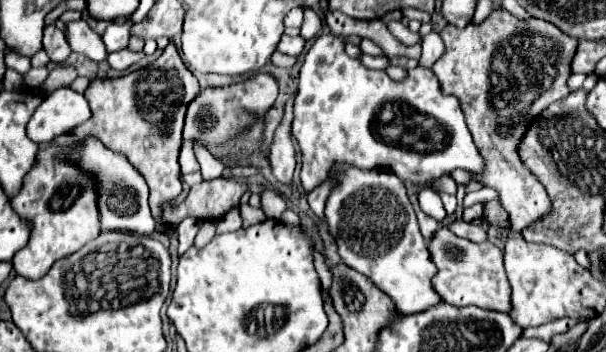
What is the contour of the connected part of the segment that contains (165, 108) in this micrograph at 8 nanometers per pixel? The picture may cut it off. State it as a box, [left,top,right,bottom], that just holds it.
[63,41,199,231]

